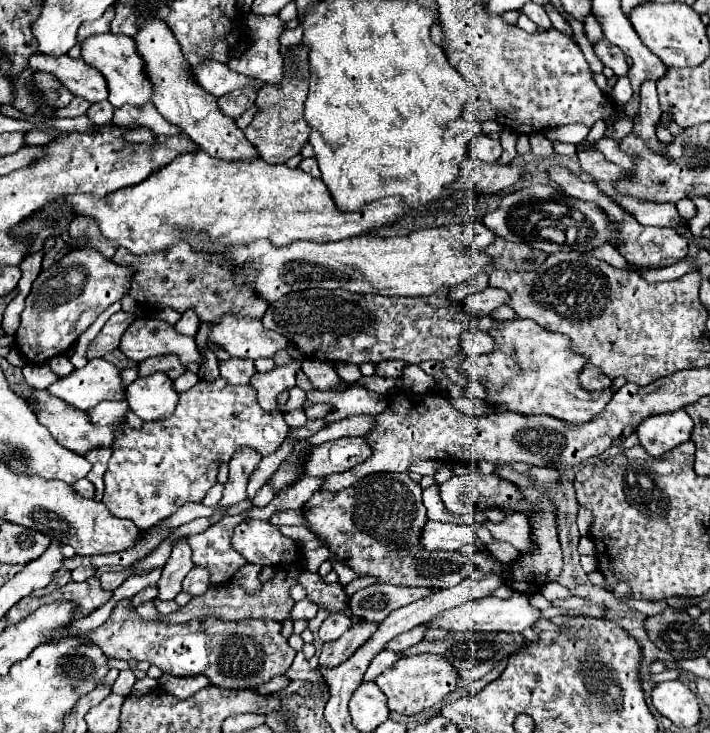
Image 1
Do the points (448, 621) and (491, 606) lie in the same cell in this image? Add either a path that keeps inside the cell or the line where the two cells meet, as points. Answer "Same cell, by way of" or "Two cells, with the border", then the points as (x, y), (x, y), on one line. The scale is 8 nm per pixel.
Same cell, by way of (470, 615)

